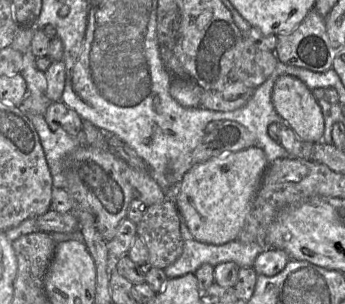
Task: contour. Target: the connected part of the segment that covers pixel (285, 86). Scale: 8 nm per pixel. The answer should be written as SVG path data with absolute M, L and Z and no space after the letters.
M291 75L278 77L272 90L272 103L299 138L312 143L322 140L325 128L322 110L301 80Z

